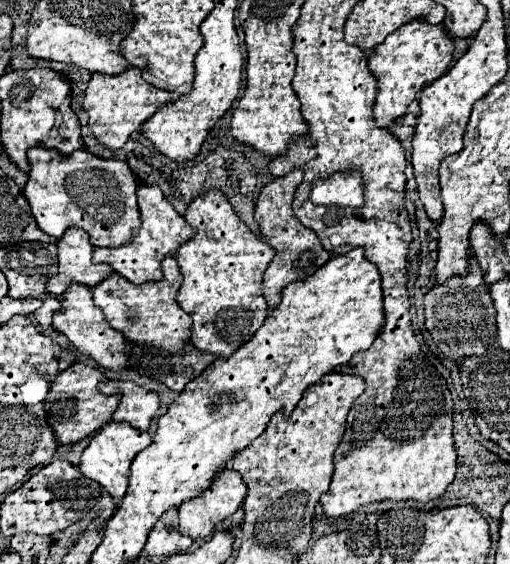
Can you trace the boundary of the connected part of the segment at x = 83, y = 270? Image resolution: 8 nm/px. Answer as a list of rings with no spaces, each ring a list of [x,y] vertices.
[[[69,229],[63,239],[57,241],[57,249],[59,275],[57,279],[49,279],[47,283],[47,293],[53,297],[61,297],[71,283],[95,287],[115,273],[113,267],[95,265],[91,261],[93,247],[89,243],[89,235],[83,229]]]

